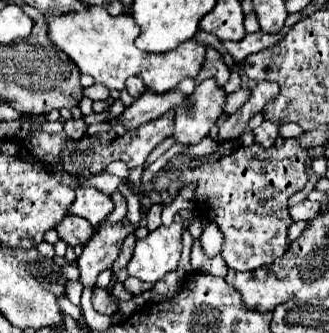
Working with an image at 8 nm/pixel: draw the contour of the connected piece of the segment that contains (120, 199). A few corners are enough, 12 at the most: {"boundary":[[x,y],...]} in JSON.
{"boundary":[[119,191],[111,195],[113,213],[103,223],[117,223],[127,215],[127,201]]}

